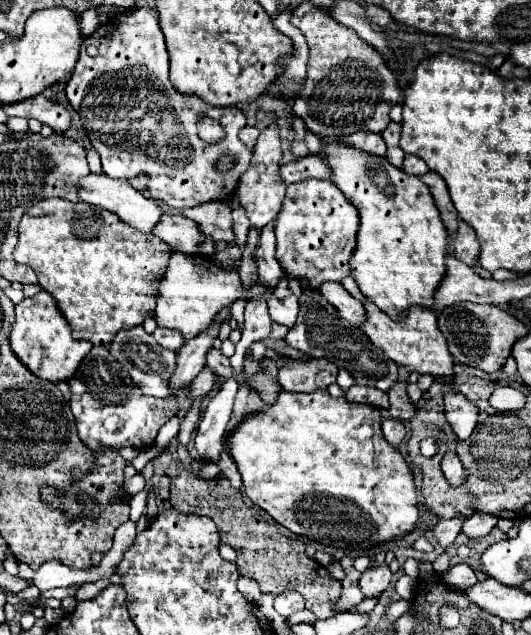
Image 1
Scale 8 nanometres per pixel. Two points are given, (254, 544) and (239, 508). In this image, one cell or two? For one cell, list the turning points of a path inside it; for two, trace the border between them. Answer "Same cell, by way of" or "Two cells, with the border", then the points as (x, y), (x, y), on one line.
Same cell, by way of (236, 528)

